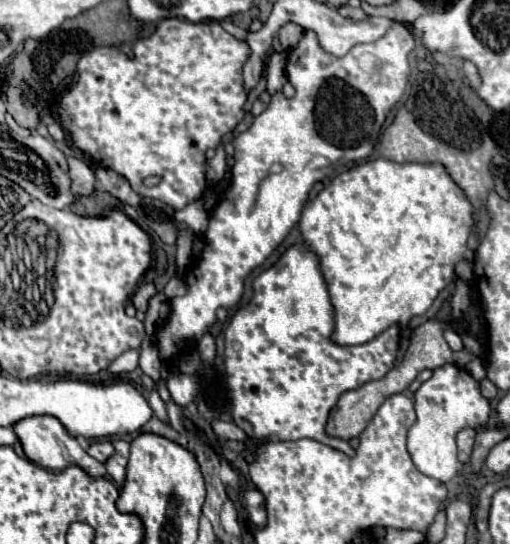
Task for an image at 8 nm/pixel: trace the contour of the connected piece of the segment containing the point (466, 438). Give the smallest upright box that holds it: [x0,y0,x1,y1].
[457,429,475,463]

